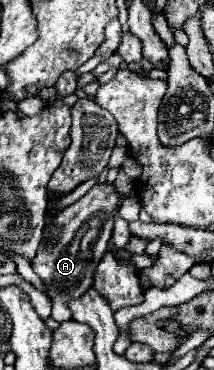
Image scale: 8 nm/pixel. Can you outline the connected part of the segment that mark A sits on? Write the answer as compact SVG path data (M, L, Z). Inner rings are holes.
M109 182L95 184L81 200L77 200L75 204L67 206L65 210L61 210L57 214L55 222L63 226L63 232L61 232L61 238L57 240L57 244L39 246L37 256L33 258L31 264L33 264L33 270L37 272L37 276L49 288L49 296L53 302L51 316L57 322L71 320L71 310L67 308L67 302L71 298L79 298L81 294L87 292L87 288L93 286L93 274L95 274L95 268L97 268L101 256L109 248L113 220L115 220L115 212L119 208L121 200L123 200L123 196L117 192L115 184L109 184Z

